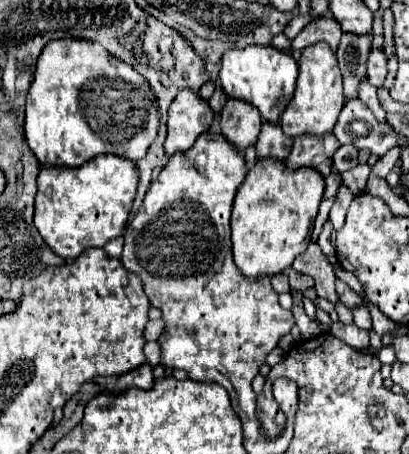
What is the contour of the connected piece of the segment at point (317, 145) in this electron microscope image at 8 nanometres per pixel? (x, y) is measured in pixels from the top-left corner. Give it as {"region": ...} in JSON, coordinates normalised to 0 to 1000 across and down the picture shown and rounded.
{"region":[[[812,291],[802,295],[743,295],[719,304],[724,317],[699,352],[704,370],[733,370],[758,366],[773,370],[787,388],[802,388],[812,379],[812,344],[831,326],[831,313]]]}

